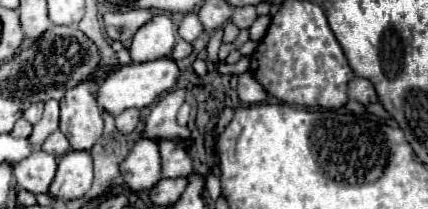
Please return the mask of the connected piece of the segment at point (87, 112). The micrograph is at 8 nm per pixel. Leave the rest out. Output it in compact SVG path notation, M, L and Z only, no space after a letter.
M83 81L77 87L69 89L61 99L61 127L59 129L63 131L63 135L67 135L69 145L75 151L89 151L97 143L99 135L103 133L103 119L101 119L103 111L95 101L95 89L93 87L95 87L95 83Z

